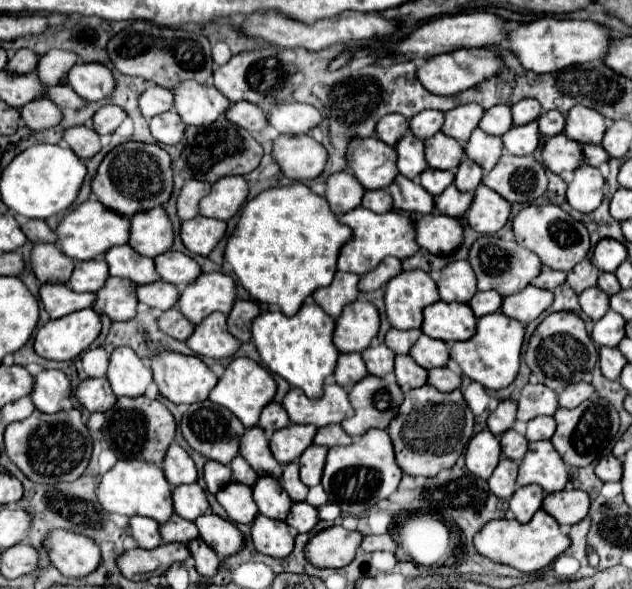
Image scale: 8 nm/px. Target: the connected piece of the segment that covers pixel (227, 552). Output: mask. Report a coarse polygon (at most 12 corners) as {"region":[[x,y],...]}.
{"region":[[219,515],[195,521],[203,541],[221,557],[245,547],[235,523]]}

